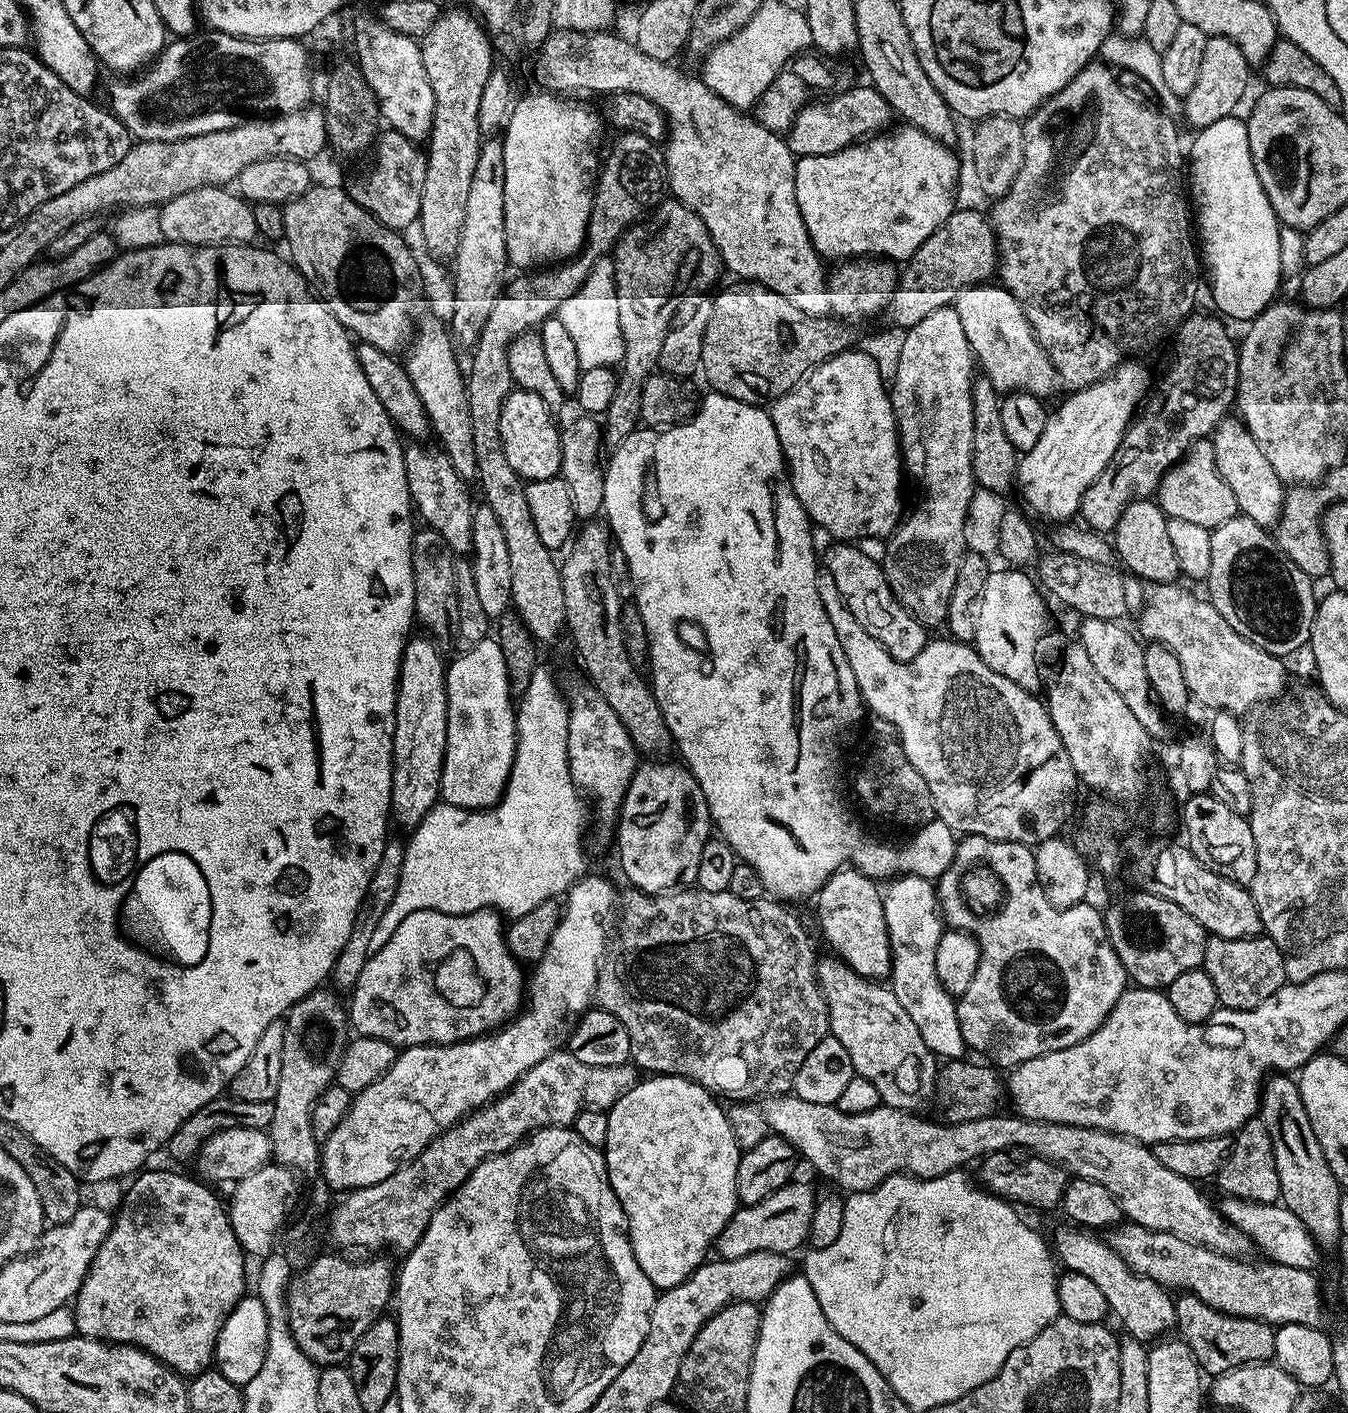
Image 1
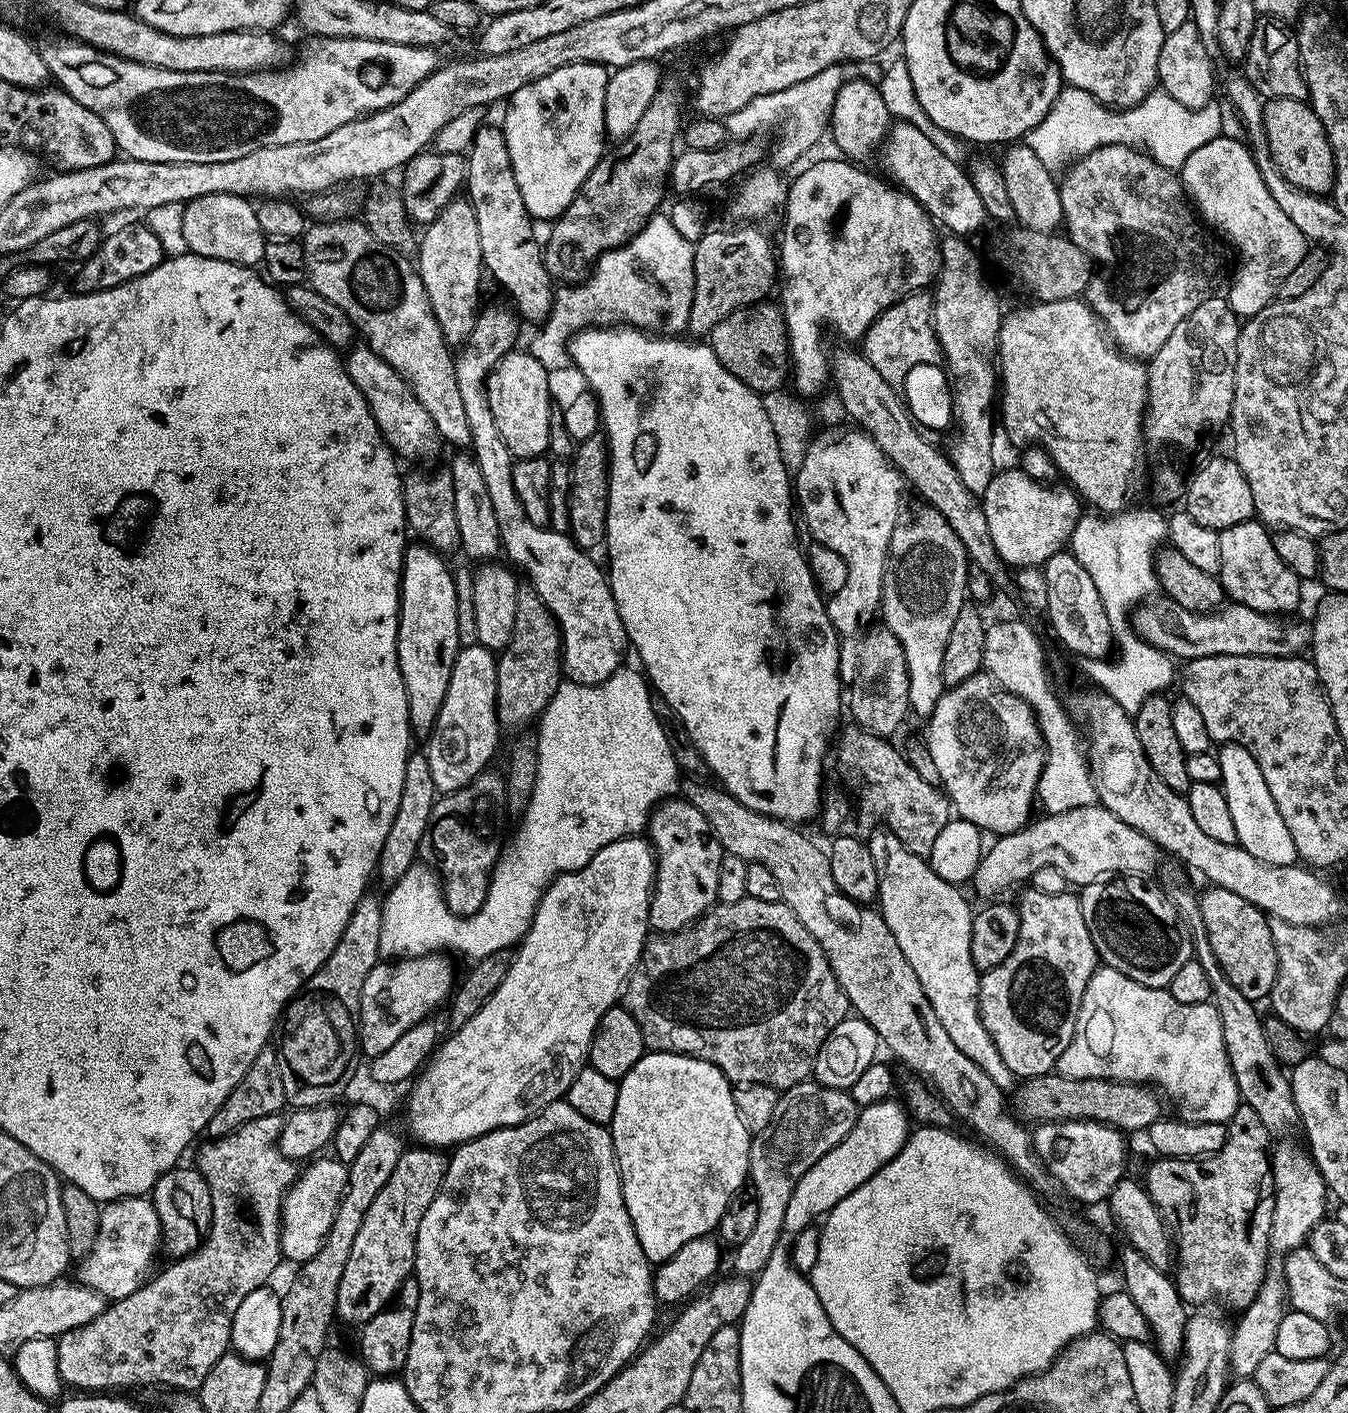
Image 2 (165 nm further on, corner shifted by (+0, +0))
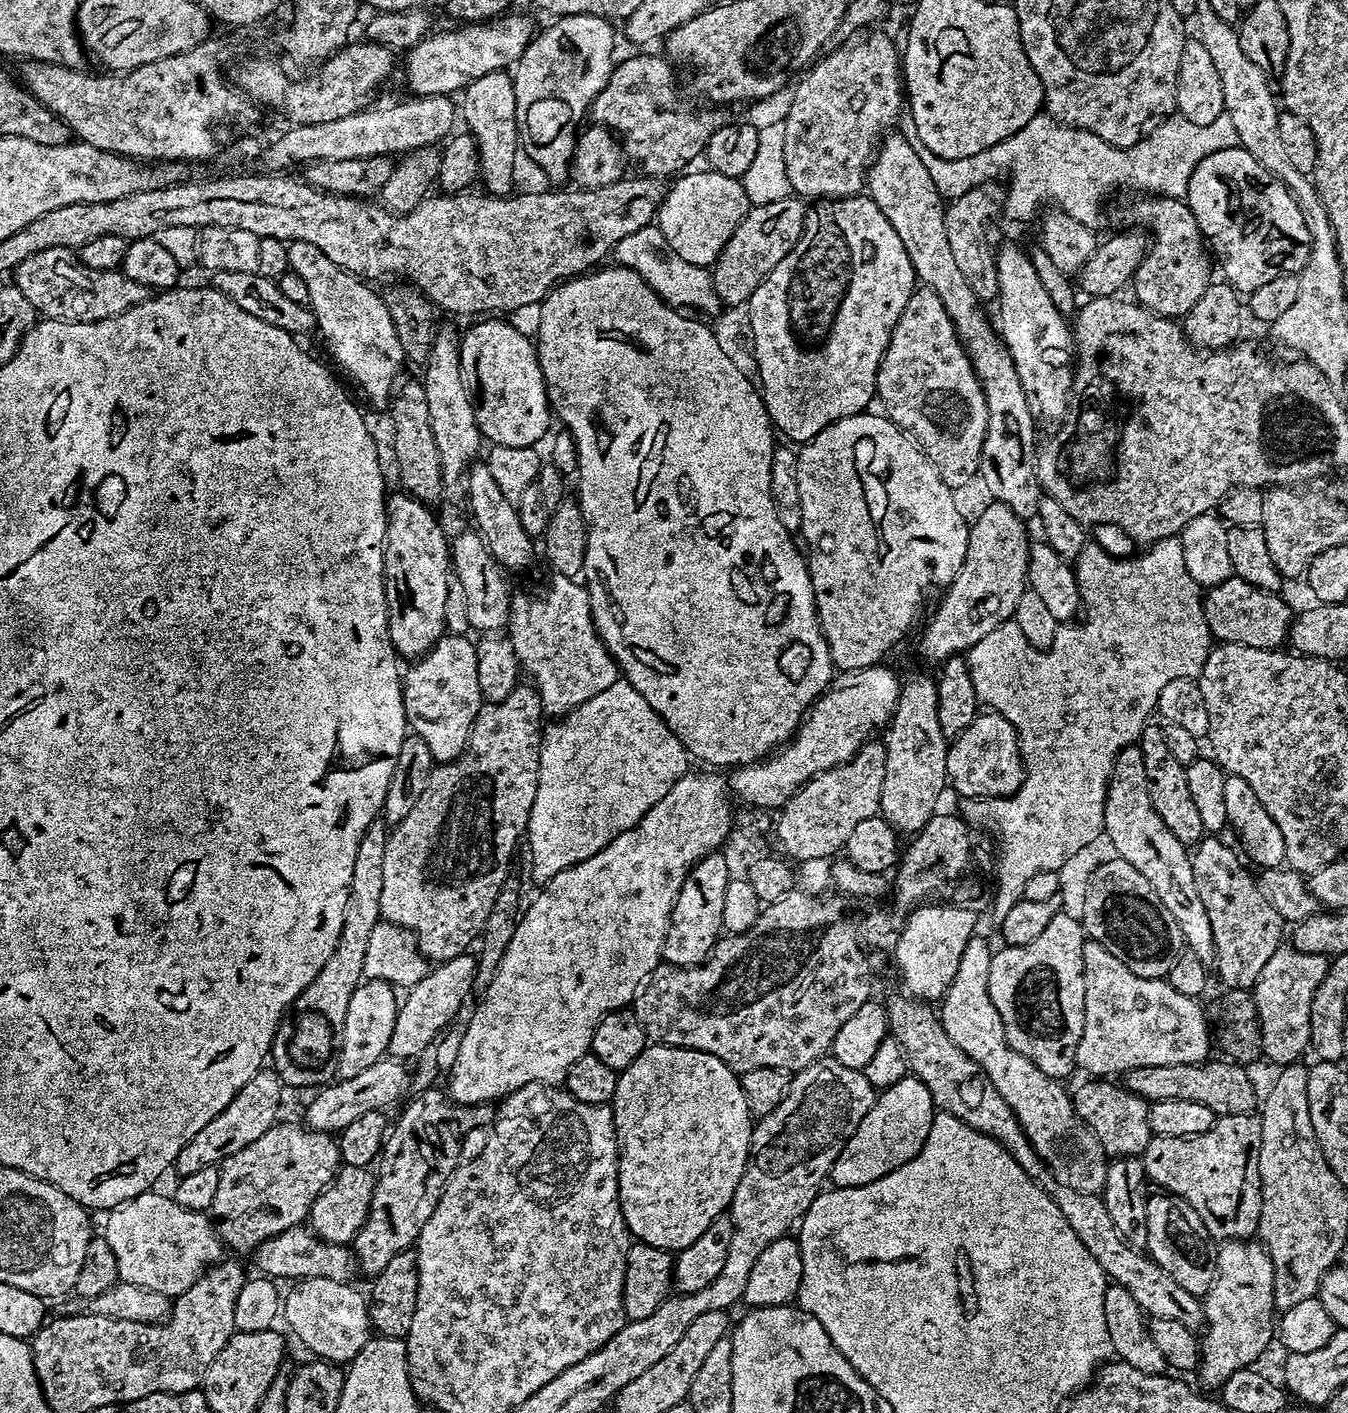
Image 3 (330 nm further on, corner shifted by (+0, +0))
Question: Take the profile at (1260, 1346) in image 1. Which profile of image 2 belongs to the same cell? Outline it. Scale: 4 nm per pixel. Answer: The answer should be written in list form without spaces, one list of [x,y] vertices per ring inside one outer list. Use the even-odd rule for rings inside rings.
[[[1241,1103],[1227,1125],[1228,1137],[1220,1152],[1198,1160],[1169,1156],[1153,1159],[1142,1183],[1174,1241],[1174,1283],[1180,1299],[1188,1306],[1208,1306],[1211,1300],[1217,1300],[1224,1308],[1243,1310],[1254,1303],[1266,1279],[1264,1263],[1270,1257],[1268,1235],[1276,1197],[1270,1187],[1270,1133],[1262,1126],[1262,1118]]]

